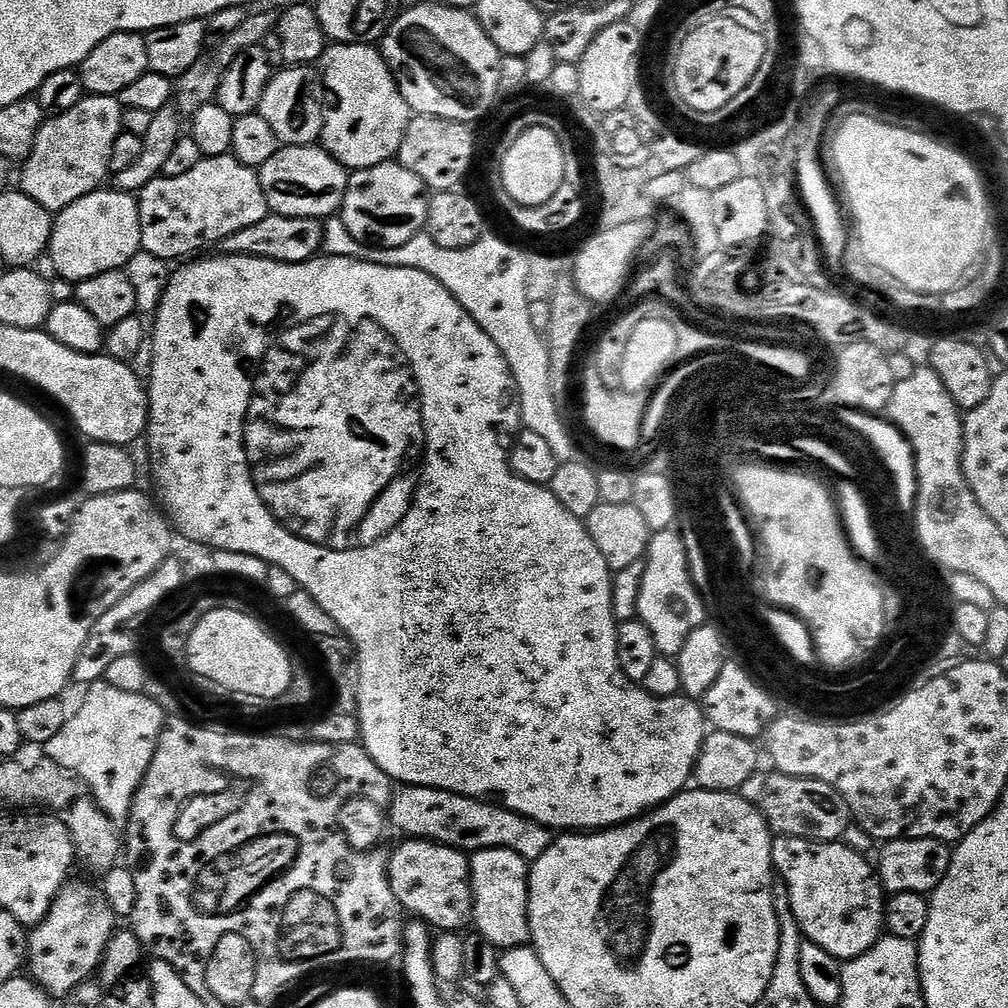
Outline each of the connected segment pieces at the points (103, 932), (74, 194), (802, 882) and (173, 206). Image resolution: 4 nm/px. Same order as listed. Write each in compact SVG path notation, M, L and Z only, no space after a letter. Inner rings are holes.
M74 880L65 883L46 916L28 932L27 971L32 971L31 979L52 998L70 994L74 986L83 984L97 971L118 923L116 911L106 902L103 887Z
M88 94L69 108L49 115L37 129L32 148L23 157L19 191L53 214L86 193L97 191L105 183L104 175L107 172L109 175L110 149L121 132L122 105L116 96Z
M777 835L772 842L772 867L784 881L790 906L794 910L794 918L798 922L801 933L810 942L822 946L826 954L838 961L853 960L870 946L880 941L884 926L884 901L886 893L878 879L877 873L855 852L847 848L844 842L825 842L807 840L797 836Z
M225 154L223 156L204 156L197 164L192 168L186 170L182 174L177 176L166 176L160 174L155 179L149 181L144 188L138 192L138 214L140 215L140 246L143 251L148 252L150 255L158 257L158 259L165 260L167 262L173 262L179 258L179 256L191 257L192 251L195 248L200 248L203 244L215 245L222 238L234 234L238 230L242 230L246 226L252 226L254 222L262 222L262 218L266 218L270 214L268 206L268 199L264 197L264 191L260 185L260 174L255 168L248 168L242 162L238 162L236 157L231 154Z

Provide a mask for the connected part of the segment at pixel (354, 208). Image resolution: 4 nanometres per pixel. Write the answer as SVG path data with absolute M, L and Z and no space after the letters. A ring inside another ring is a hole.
M395 159L355 169L348 177L338 209L338 217L354 239L378 248L402 246L425 227L427 213L428 196L422 178Z

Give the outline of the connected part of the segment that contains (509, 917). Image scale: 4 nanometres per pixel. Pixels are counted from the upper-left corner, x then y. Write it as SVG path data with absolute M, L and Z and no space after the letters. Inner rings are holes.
M481 848L471 853L474 928L496 949L523 948L532 939L528 917L529 861L509 848Z

